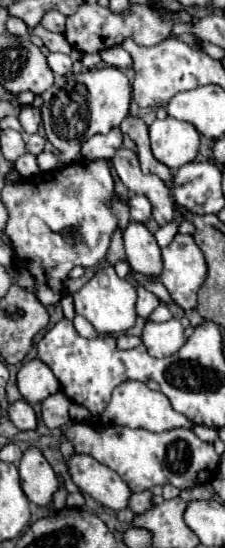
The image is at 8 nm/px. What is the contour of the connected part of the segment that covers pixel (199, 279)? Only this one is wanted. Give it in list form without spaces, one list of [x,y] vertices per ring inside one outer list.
[[[177,233],[169,247],[161,249],[163,269],[159,281],[167,287],[171,299],[185,311],[197,307],[197,291],[207,279],[207,263],[203,251],[191,235]]]

